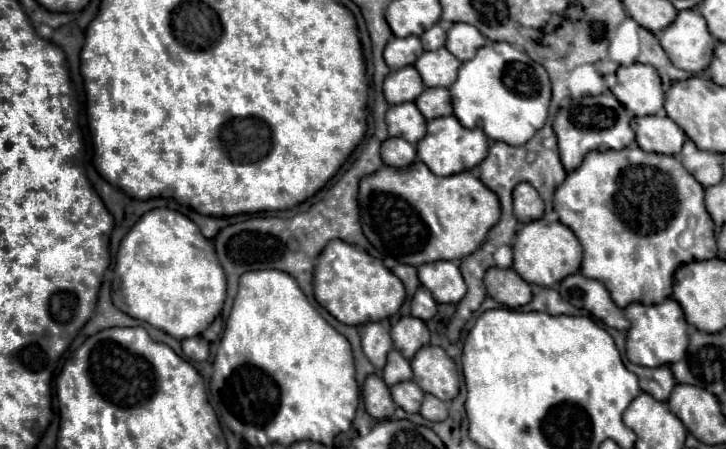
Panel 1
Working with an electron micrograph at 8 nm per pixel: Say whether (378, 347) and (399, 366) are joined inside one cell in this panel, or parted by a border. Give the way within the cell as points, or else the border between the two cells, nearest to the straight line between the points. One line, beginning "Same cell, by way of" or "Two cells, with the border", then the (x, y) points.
Two cells, with the border (379, 373), (382, 372), (384, 366), (386, 365), (387, 357), (390, 353), (390, 350), (393, 350), (394, 348)

